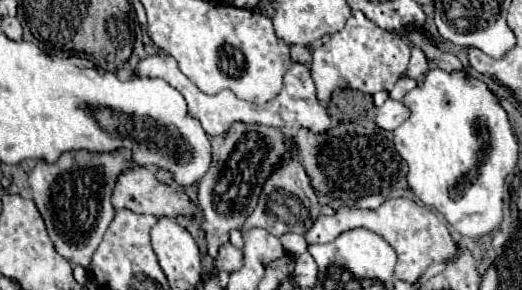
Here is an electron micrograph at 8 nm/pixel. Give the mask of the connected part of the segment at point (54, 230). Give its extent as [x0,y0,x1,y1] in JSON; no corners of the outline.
[29,150,131,270]

